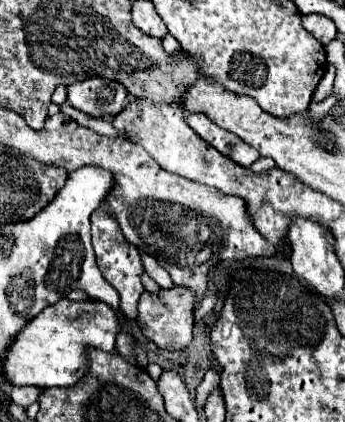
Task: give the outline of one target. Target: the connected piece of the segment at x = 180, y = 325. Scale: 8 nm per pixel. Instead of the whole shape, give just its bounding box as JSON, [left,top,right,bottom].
[137,287,193,351]

